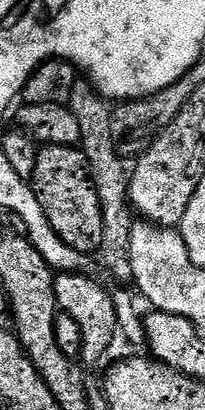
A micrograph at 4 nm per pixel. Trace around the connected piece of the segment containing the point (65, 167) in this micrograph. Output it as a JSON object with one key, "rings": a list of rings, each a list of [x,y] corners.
{"rings":[[[51,145],[40,147],[36,158],[33,189],[49,224],[61,242],[73,250],[95,254],[102,246],[102,208],[97,190],[87,171],[86,158],[78,147]]]}

